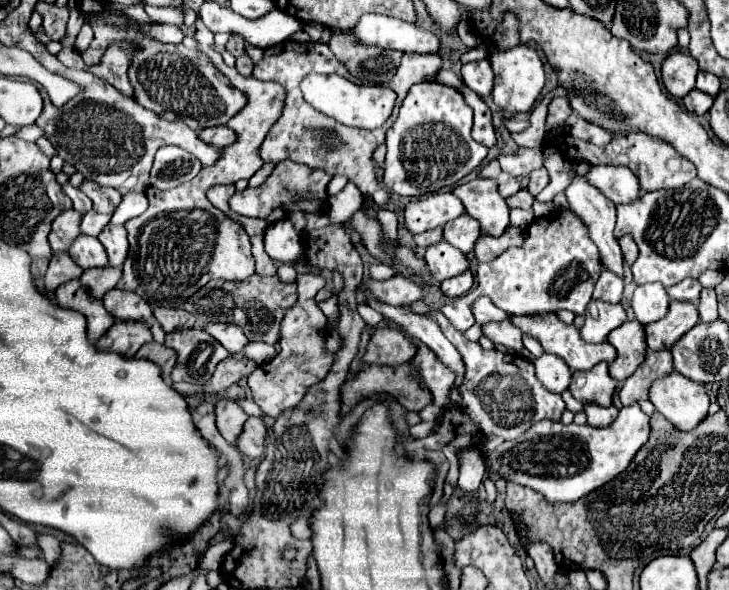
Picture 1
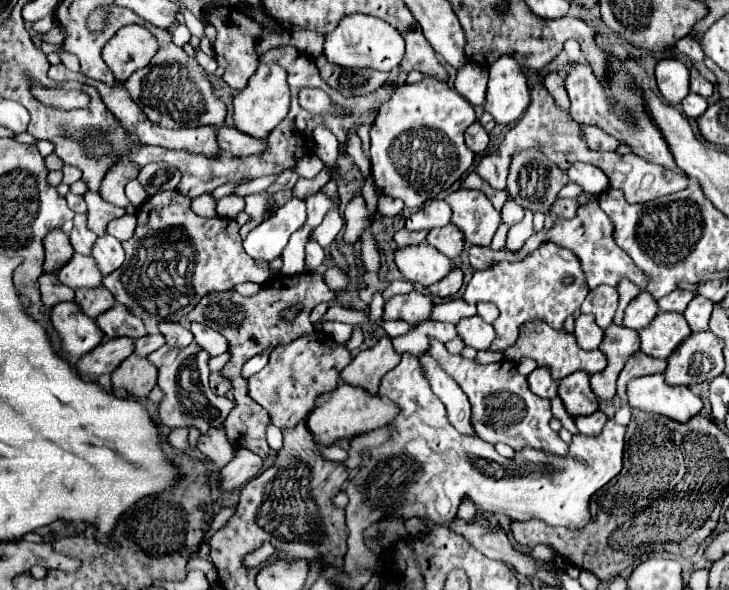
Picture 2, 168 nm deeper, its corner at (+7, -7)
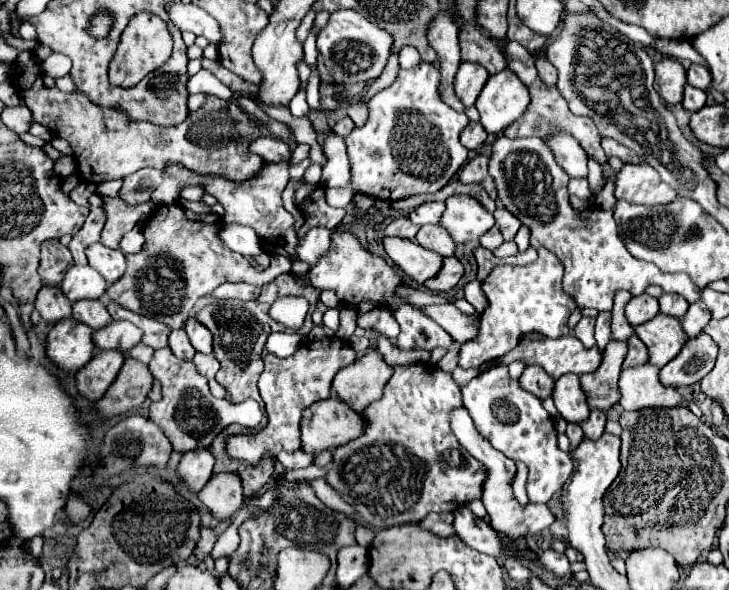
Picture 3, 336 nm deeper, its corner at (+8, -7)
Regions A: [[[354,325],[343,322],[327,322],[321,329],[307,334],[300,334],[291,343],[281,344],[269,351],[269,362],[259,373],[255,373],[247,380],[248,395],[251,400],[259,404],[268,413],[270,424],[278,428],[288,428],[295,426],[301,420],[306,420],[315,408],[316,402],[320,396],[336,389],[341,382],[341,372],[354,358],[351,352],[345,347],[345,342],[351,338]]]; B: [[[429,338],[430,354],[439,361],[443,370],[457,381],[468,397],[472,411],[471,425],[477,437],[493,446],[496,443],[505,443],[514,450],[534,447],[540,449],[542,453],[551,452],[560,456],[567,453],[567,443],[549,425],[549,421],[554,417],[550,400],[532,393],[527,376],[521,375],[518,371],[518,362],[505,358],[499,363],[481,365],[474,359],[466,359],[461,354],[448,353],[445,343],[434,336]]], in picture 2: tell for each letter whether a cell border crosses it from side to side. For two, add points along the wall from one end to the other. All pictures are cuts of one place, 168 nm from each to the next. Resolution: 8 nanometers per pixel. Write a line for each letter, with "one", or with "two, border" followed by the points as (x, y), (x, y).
A: two, border (321, 329), (332, 337), (343, 344)
B: one

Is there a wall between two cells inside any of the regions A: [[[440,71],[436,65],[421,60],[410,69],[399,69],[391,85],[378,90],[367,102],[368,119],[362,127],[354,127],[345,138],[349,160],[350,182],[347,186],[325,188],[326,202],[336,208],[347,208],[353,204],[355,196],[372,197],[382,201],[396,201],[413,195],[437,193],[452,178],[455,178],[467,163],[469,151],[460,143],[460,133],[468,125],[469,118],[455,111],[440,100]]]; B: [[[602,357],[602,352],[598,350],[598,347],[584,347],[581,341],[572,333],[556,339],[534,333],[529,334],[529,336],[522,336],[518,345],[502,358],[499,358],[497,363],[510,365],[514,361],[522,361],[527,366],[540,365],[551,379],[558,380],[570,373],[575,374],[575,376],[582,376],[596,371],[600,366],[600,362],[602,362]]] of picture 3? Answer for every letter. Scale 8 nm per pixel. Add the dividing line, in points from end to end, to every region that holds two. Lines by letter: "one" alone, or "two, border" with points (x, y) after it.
A: one
B: one

